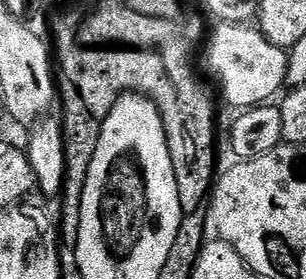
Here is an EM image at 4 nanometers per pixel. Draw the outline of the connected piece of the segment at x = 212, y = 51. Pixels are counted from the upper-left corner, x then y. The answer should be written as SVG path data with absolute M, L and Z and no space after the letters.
M227 22L216 28L218 30L214 34L212 31L207 38L209 70L217 77L226 100L242 111L276 99L277 89L286 85L288 53L271 44L271 40L267 40L267 36L263 36L260 29L252 25Z

